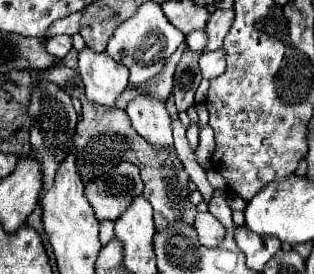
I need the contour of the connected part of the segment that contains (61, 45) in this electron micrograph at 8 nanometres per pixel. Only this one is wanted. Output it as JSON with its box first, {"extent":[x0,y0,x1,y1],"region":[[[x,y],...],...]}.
{"extent":[45,36,71,60],"region":[[[53,36],[45,42],[45,50],[55,56],[57,60],[63,60],[67,52],[71,50],[71,36]]]}

